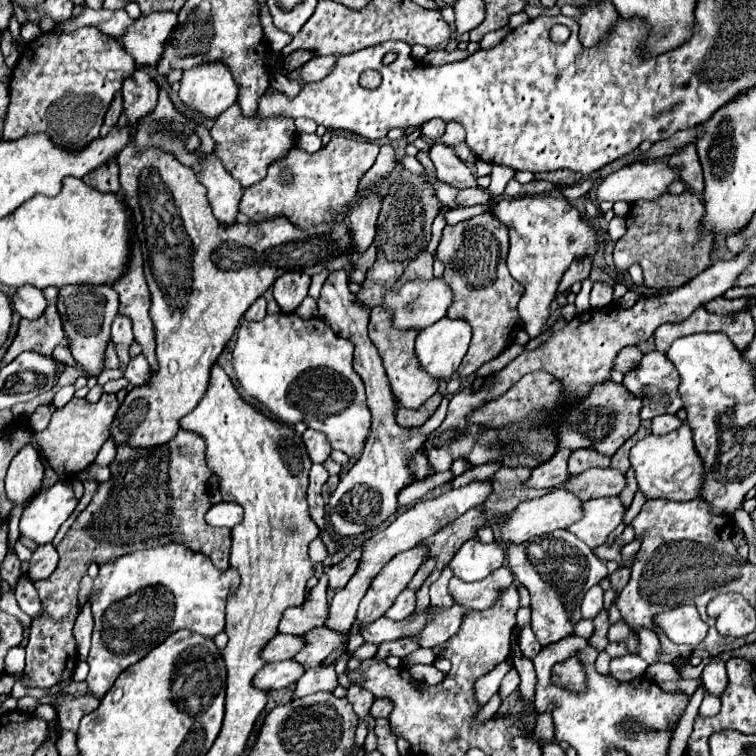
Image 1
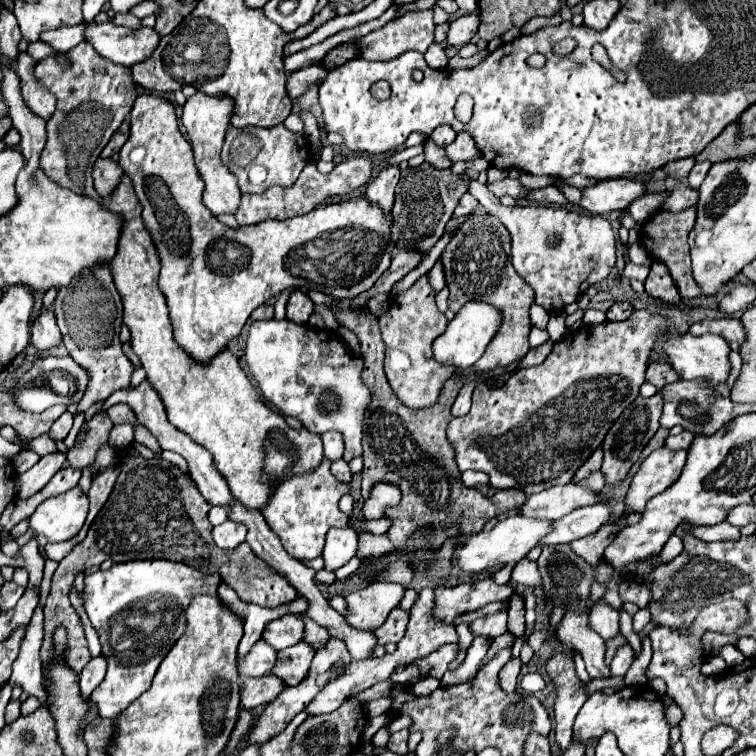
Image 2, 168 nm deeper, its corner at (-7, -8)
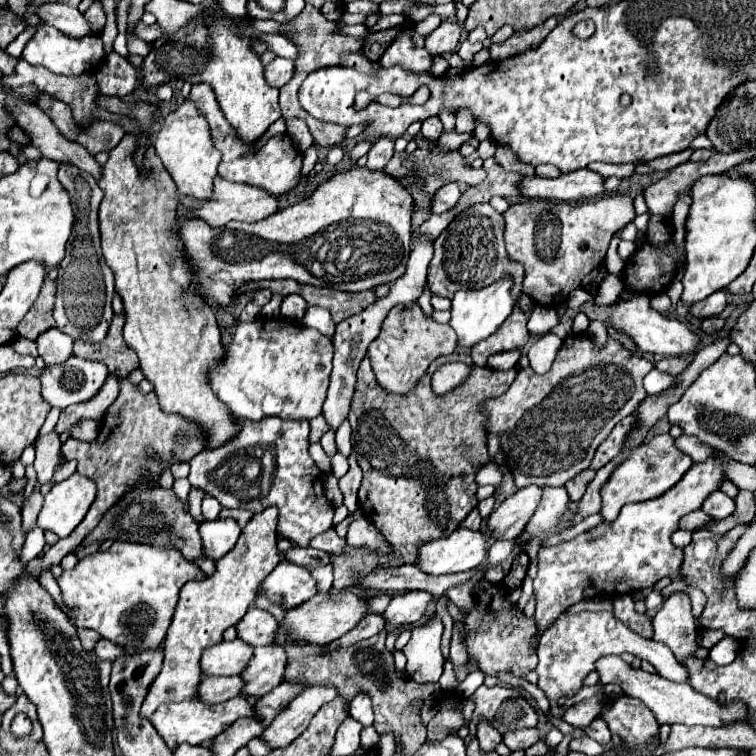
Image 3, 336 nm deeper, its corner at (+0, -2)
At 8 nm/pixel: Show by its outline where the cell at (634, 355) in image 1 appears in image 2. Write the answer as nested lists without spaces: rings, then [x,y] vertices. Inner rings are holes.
[[[650,362],[646,376],[648,376],[648,382],[654,384],[658,390],[664,388],[666,384],[670,384],[670,382],[680,380],[680,376],[674,372],[674,368],[666,362]]]

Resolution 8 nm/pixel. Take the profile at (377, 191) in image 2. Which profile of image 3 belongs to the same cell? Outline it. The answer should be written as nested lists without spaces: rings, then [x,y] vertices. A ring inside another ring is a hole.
[[[379,138],[367,154],[369,156],[367,168],[373,170],[373,172],[381,172],[393,154],[395,154],[393,138]]]

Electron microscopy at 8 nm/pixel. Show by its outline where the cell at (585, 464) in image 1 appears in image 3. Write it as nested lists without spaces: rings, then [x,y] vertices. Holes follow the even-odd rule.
[[[583,470],[581,474],[577,474],[577,478],[571,478],[567,484],[565,484],[565,488],[567,488],[567,492],[569,492],[569,498],[573,500],[573,502],[579,502],[581,498],[583,498],[583,494],[585,494],[585,490],[587,490],[587,484],[593,480],[593,476],[595,476],[595,472],[593,470]]]

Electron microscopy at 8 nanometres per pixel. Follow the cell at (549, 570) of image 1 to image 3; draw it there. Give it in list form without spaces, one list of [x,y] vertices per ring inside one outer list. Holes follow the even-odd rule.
[[[605,656],[597,660],[597,672],[601,676],[603,684],[615,682],[623,688],[625,694],[639,698],[651,712],[657,716],[657,722],[663,724],[703,724],[703,726],[723,726],[733,720],[745,720],[745,706],[741,702],[719,706],[711,698],[695,692],[687,682],[669,682],[667,678],[661,678],[659,674],[649,674],[645,670],[635,670],[629,664],[625,664],[619,656]]]

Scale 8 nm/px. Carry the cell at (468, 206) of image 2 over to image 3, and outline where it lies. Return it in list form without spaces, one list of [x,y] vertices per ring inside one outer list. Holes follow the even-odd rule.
[[[447,184],[447,186],[443,186],[443,188],[435,194],[431,212],[433,212],[433,214],[443,214],[443,212],[451,210],[451,208],[459,202],[459,196],[461,196],[461,192],[459,192],[459,186],[457,186],[457,184]]]

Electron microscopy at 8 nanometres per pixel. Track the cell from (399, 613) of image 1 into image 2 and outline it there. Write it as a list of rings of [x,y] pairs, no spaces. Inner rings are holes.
[[[394,608],[386,622],[374,630],[374,636],[376,636],[376,642],[380,646],[386,646],[390,642],[400,642],[404,632],[406,632],[406,624],[408,624],[408,612],[404,612],[402,608]]]

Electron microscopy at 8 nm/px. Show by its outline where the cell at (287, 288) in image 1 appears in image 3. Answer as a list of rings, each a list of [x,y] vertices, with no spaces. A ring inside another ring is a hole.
[[[289,294],[289,296],[283,298],[283,304],[281,304],[281,316],[283,316],[285,320],[301,322],[305,310],[307,310],[307,302],[305,302],[299,294]]]

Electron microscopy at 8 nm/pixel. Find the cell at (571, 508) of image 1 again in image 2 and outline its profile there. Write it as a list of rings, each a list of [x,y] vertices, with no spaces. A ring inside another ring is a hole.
[[[508,516],[508,518],[500,518],[500,522],[492,528],[492,530],[480,530],[478,534],[472,534],[460,548],[458,556],[456,556],[456,566],[466,572],[466,574],[480,574],[488,568],[494,566],[506,566],[506,564],[514,564],[518,560],[522,560],[538,542],[542,536],[546,536],[548,528],[552,522],[548,520],[532,520],[526,516]]]

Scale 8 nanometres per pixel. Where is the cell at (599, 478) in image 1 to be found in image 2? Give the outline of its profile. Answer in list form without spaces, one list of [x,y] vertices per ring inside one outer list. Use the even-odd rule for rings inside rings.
[[[566,484],[556,488],[546,488],[544,492],[532,494],[518,508],[520,516],[530,516],[538,520],[558,520],[564,514],[580,508],[598,504],[600,496],[580,484]]]

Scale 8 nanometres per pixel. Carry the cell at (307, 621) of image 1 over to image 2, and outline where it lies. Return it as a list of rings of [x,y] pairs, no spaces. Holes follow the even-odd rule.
[[[286,614],[268,622],[262,634],[262,638],[274,650],[284,650],[292,644],[298,644],[300,636],[302,636],[302,624],[300,624],[300,616],[296,614]]]

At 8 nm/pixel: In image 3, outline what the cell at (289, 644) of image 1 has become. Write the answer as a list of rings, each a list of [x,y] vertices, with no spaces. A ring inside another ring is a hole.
[[[219,642],[207,648],[201,656],[201,670],[207,676],[233,676],[241,674],[247,662],[253,658],[253,646],[241,642]]]

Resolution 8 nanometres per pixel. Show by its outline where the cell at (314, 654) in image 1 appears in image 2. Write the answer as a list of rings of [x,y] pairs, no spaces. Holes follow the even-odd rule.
[[[304,642],[284,648],[276,654],[276,666],[272,668],[272,674],[280,678],[284,686],[296,686],[308,674],[312,656],[314,656],[312,648],[308,648],[308,644]]]

